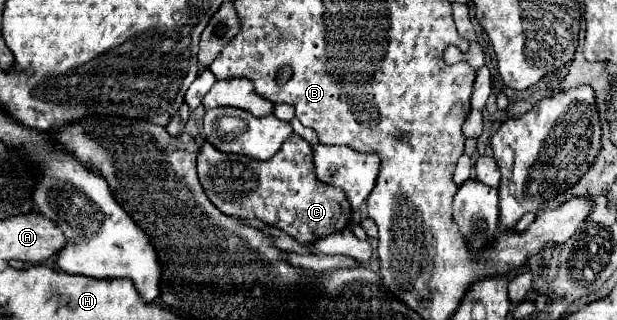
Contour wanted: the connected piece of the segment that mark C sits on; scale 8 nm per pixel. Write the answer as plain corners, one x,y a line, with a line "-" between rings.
291,135
267,161
227,155
205,141
197,157
197,173
209,201
221,213
265,221
301,243
315,243
333,231
345,229
353,213
341,189
329,187
315,177
313,149
299,135

